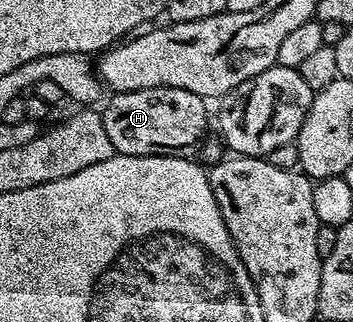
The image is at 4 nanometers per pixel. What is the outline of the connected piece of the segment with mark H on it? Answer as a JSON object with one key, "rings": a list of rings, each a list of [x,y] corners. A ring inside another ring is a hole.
{"rings":[[[156,87],[118,91],[108,96],[109,104],[101,111],[103,129],[111,137],[111,145],[118,155],[179,155],[200,144],[201,130],[211,115],[205,112],[206,100],[187,89]]]}

